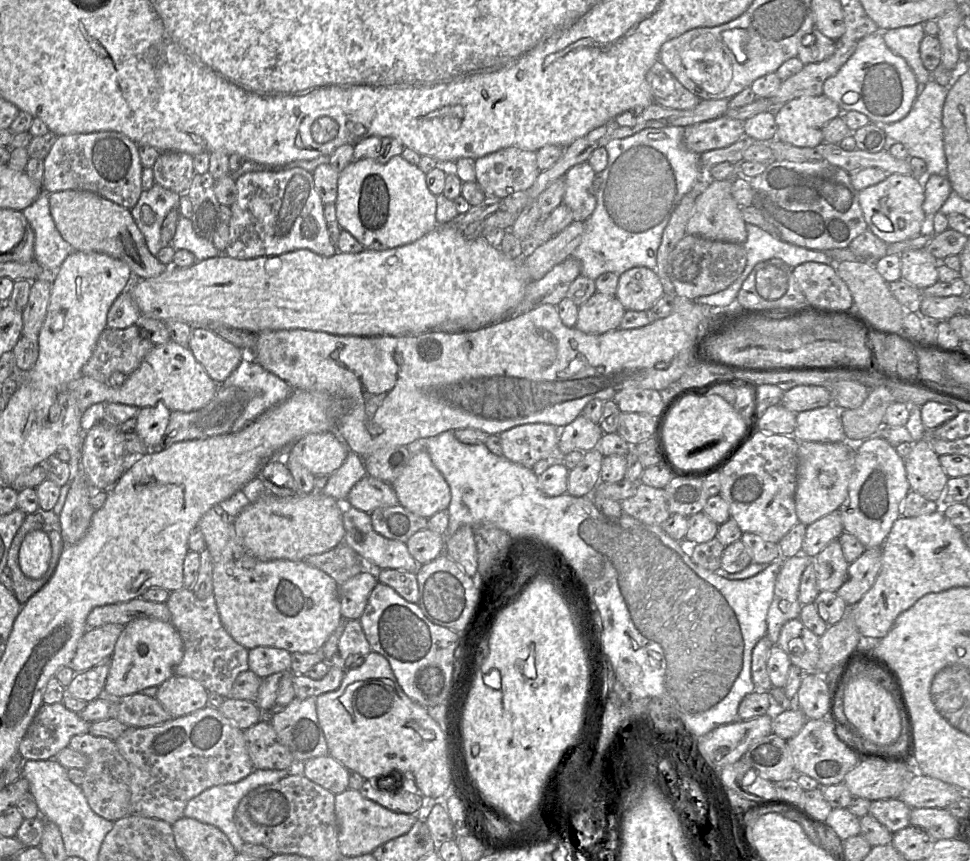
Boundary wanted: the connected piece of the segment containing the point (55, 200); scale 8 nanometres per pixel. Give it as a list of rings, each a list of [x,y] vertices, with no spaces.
[[[62,190],[49,194],[49,208],[56,228],[62,238],[75,251],[98,252],[126,262],[131,268],[135,279],[155,278],[164,273],[169,267],[161,263],[146,245],[145,238],[139,230],[131,211],[99,194],[87,190]]]

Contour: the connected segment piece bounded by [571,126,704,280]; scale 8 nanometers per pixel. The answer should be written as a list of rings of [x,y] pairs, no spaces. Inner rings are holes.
[[[681,126],[646,128],[626,138],[612,139],[604,146],[608,153],[608,162],[606,168],[600,173],[601,186],[596,195],[597,204],[590,217],[584,221],[585,231],[581,242],[571,255],[580,261],[582,275],[595,280],[598,276],[605,272],[613,272],[620,275],[633,267],[639,266],[647,267],[656,271],[657,253],[661,243],[663,231],[667,226],[675,208],[678,206],[682,198],[693,188],[694,184],[702,177],[704,171],[700,162],[701,154],[692,152],[685,146],[684,132],[685,127]]]

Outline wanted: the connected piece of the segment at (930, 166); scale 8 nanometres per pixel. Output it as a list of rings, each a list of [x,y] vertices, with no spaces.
[[[930,79],[924,86],[920,87],[920,92],[911,110],[903,119],[894,123],[879,124],[886,137],[891,137],[906,147],[910,158],[921,158],[926,162],[928,175],[947,176],[942,112],[948,90],[949,87],[939,85],[936,81]]]

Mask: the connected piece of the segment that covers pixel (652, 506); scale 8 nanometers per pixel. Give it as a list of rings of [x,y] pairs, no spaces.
[[[638,483],[634,496],[620,502],[622,512],[648,525],[661,525],[672,514],[665,489]]]

